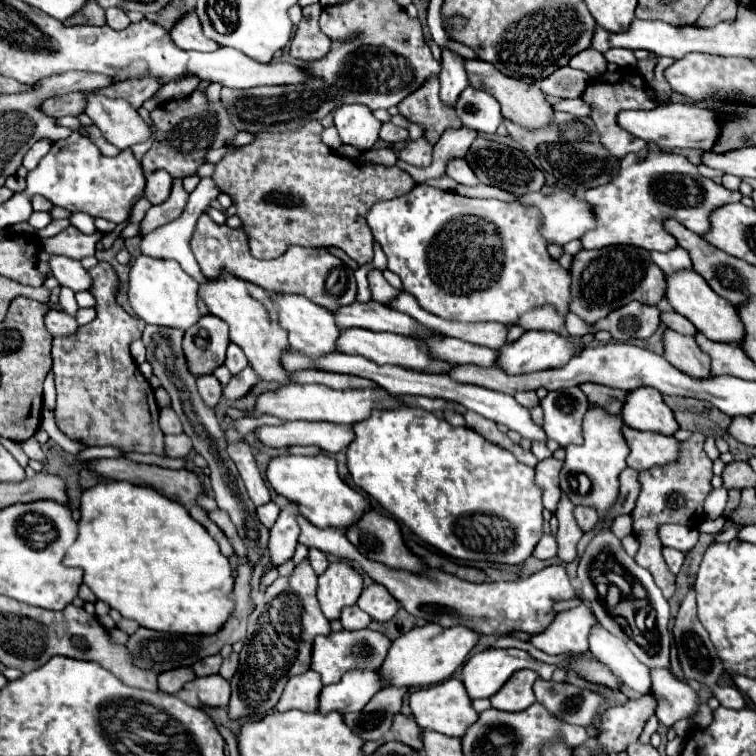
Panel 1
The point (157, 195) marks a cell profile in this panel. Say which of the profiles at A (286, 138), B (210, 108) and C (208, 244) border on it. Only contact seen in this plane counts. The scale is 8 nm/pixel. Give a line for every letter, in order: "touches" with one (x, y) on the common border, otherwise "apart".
A: apart
B: touches (162, 169)
C: apart

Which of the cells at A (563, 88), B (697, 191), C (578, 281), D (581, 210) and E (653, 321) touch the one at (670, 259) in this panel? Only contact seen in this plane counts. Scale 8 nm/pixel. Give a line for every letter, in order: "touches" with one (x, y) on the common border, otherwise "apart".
A: apart
B: touches (664, 251)
C: touches (655, 263)
D: apart
E: apart

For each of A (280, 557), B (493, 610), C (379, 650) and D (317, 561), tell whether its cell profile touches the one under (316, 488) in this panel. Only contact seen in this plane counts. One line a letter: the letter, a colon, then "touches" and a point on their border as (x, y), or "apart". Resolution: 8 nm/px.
A: touches (295, 504)
B: touches (316, 525)
C: apart
D: apart

